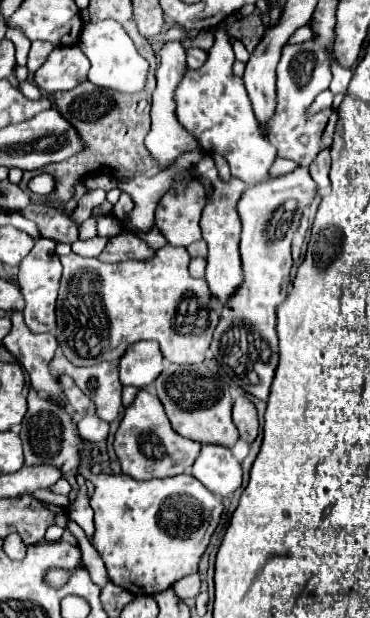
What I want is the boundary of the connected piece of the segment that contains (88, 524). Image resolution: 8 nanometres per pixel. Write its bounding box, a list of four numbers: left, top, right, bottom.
[67,476,93,536]

